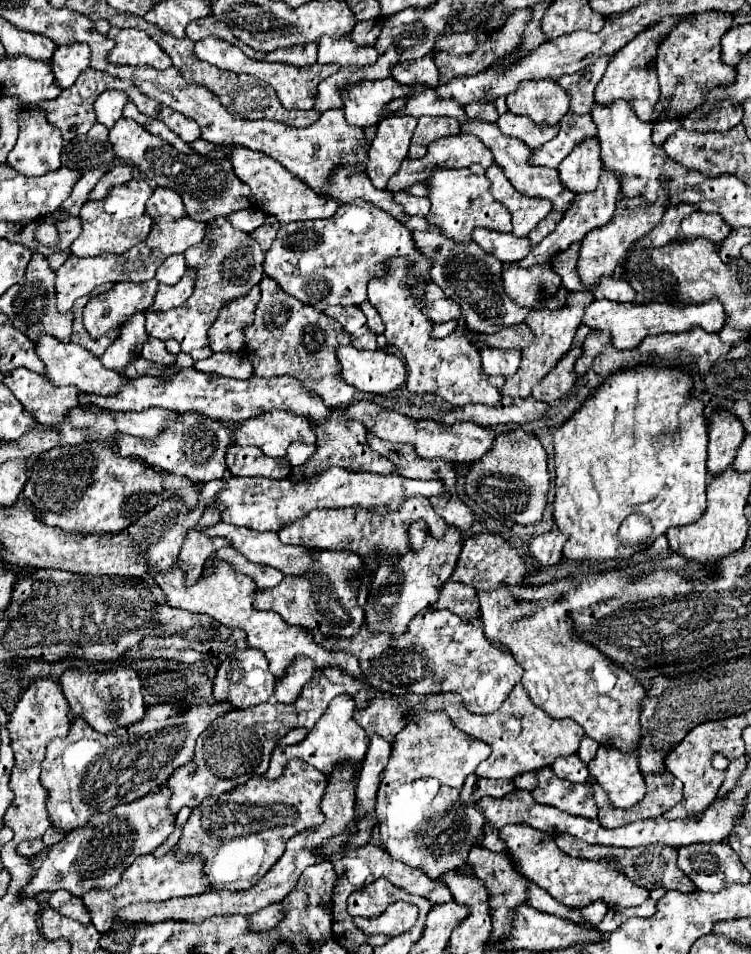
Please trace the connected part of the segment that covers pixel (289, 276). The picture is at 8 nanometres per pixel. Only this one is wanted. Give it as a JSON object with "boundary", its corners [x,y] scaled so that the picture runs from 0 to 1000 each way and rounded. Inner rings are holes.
{"boundary":[[[475,210],[454,214],[443,229],[417,231],[417,233],[387,233],[374,235],[369,249],[358,264],[353,266],[350,283],[361,289],[385,310],[406,317],[422,325],[435,321],[478,321],[486,314],[486,300],[497,289],[513,289],[515,275],[529,268],[545,268],[545,291],[563,289],[563,296],[555,302],[563,306],[561,312],[550,312],[561,327],[582,340],[611,333],[614,325],[603,312],[595,312],[590,304],[574,294],[574,277],[566,266],[558,266],[550,256],[550,245],[537,233],[529,233],[518,222]]]}

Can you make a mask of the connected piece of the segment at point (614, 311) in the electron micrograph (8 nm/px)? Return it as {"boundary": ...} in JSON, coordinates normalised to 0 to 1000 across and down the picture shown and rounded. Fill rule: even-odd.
{"boundary":[[[790,314],[779,331],[774,335],[784,344],[792,346],[808,346],[814,348],[816,363],[822,367],[835,367],[846,365],[859,352],[864,350],[883,350],[883,348],[912,348],[920,346],[923,342],[933,342],[941,348],[957,348],[963,338],[965,338],[965,325],[957,317],[941,317],[933,321],[893,321],[893,319],[824,319],[824,317],[811,317],[811,314]]]}

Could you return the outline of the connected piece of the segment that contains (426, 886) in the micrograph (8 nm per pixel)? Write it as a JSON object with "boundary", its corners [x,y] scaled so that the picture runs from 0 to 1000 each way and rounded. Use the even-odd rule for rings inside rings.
{"boundary":[[[486,885],[475,891],[462,891],[462,893],[451,893],[451,895],[443,895],[438,899],[449,912],[449,916],[454,918],[449,922],[449,937],[443,937],[443,956],[462,956],[462,941],[467,935],[478,933],[483,927],[494,925],[494,922],[502,922],[502,920],[515,920],[521,927],[537,931],[539,935],[545,937],[566,937],[566,941],[571,941],[574,948],[593,948],[593,945],[601,945],[603,939],[598,935],[598,931],[582,922],[577,925],[577,920],[571,920],[563,912],[555,912],[555,910],[547,910],[547,908],[539,908],[537,904],[531,901],[523,901],[518,897],[518,893],[507,887],[497,887],[497,885]]]}

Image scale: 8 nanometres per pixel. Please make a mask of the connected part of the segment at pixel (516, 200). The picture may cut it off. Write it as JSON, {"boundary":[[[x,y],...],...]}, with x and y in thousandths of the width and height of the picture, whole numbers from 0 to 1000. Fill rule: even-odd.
{"boundary":[[[662,172],[651,174],[646,184],[654,191],[656,208],[664,210],[680,222],[686,247],[702,247],[734,222],[731,210],[704,208],[704,205],[688,201],[680,195],[680,191],[672,187],[667,174],[662,174]]]}

